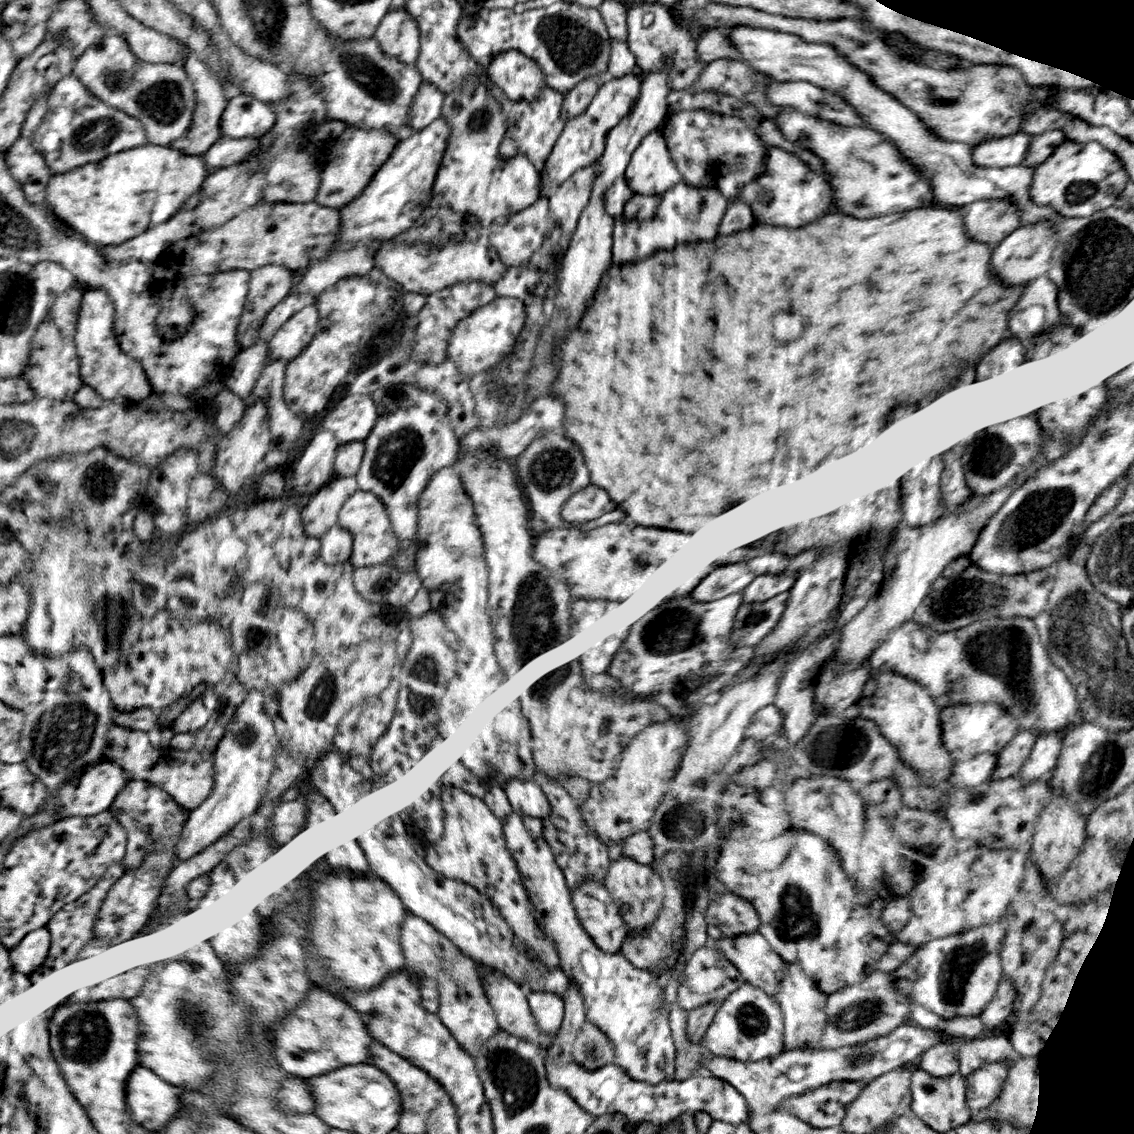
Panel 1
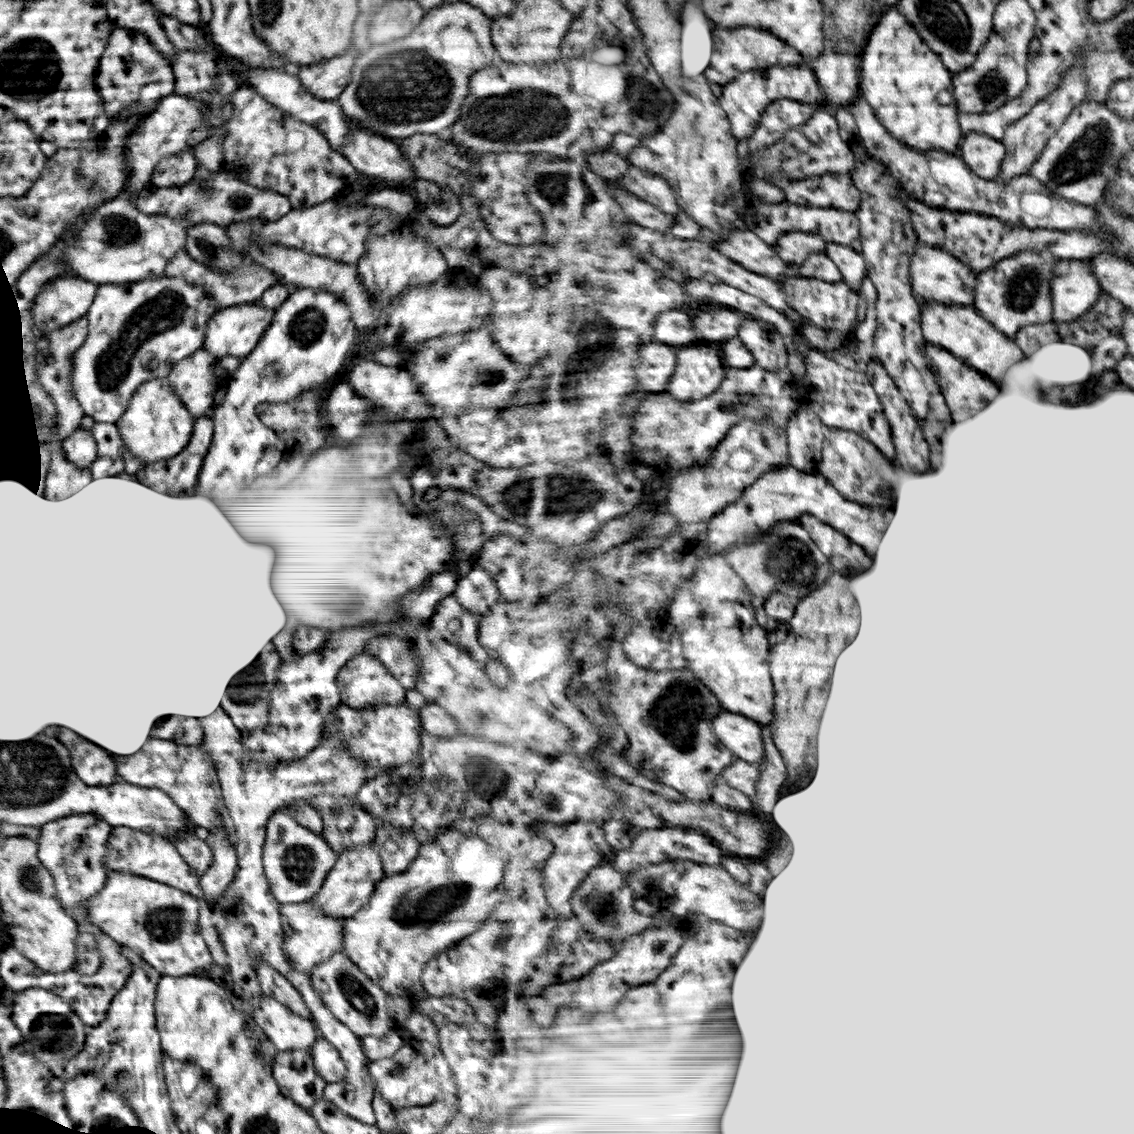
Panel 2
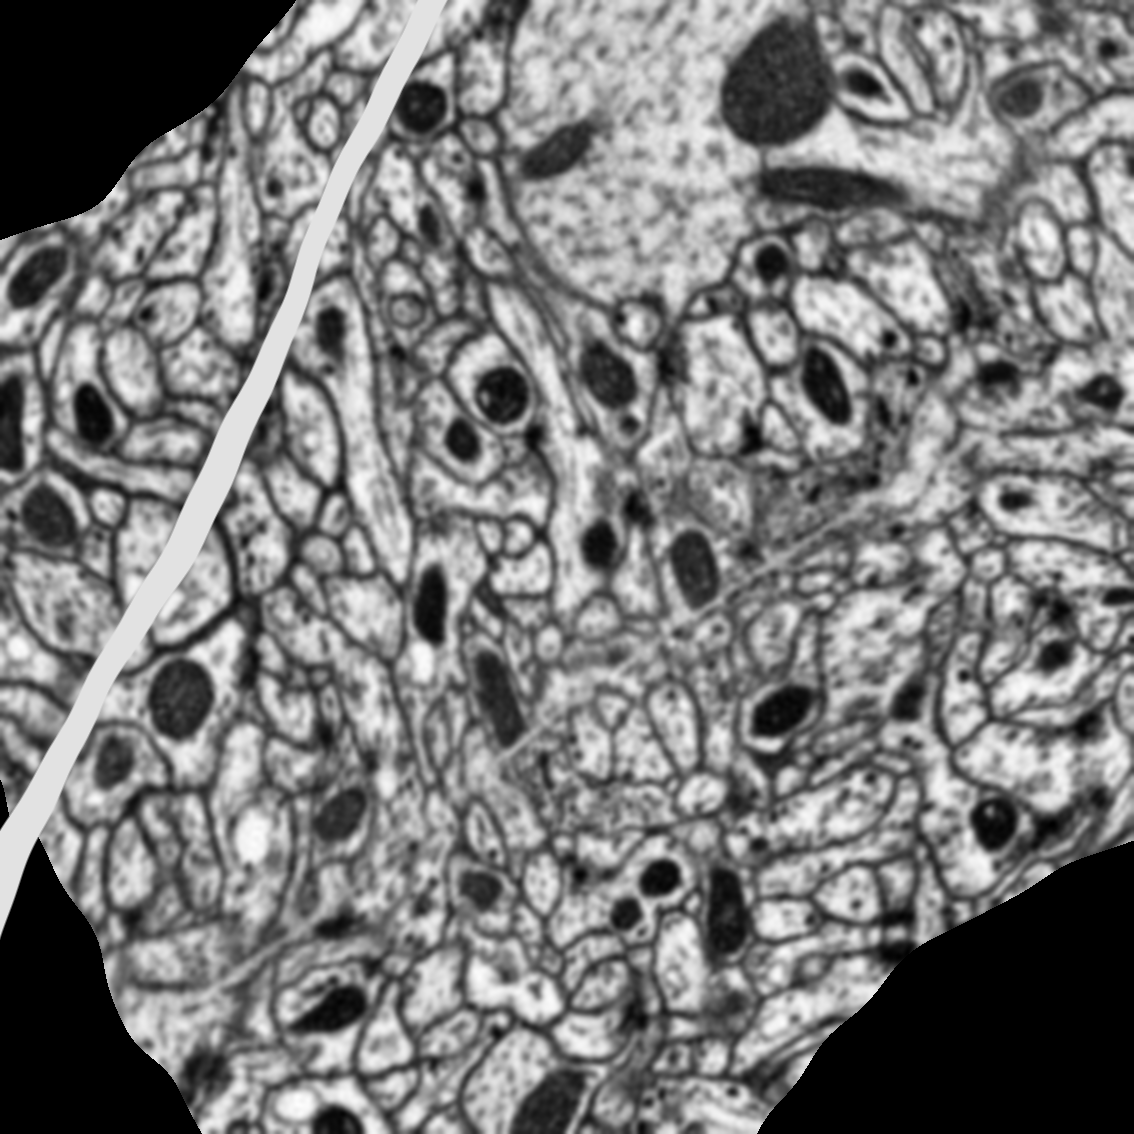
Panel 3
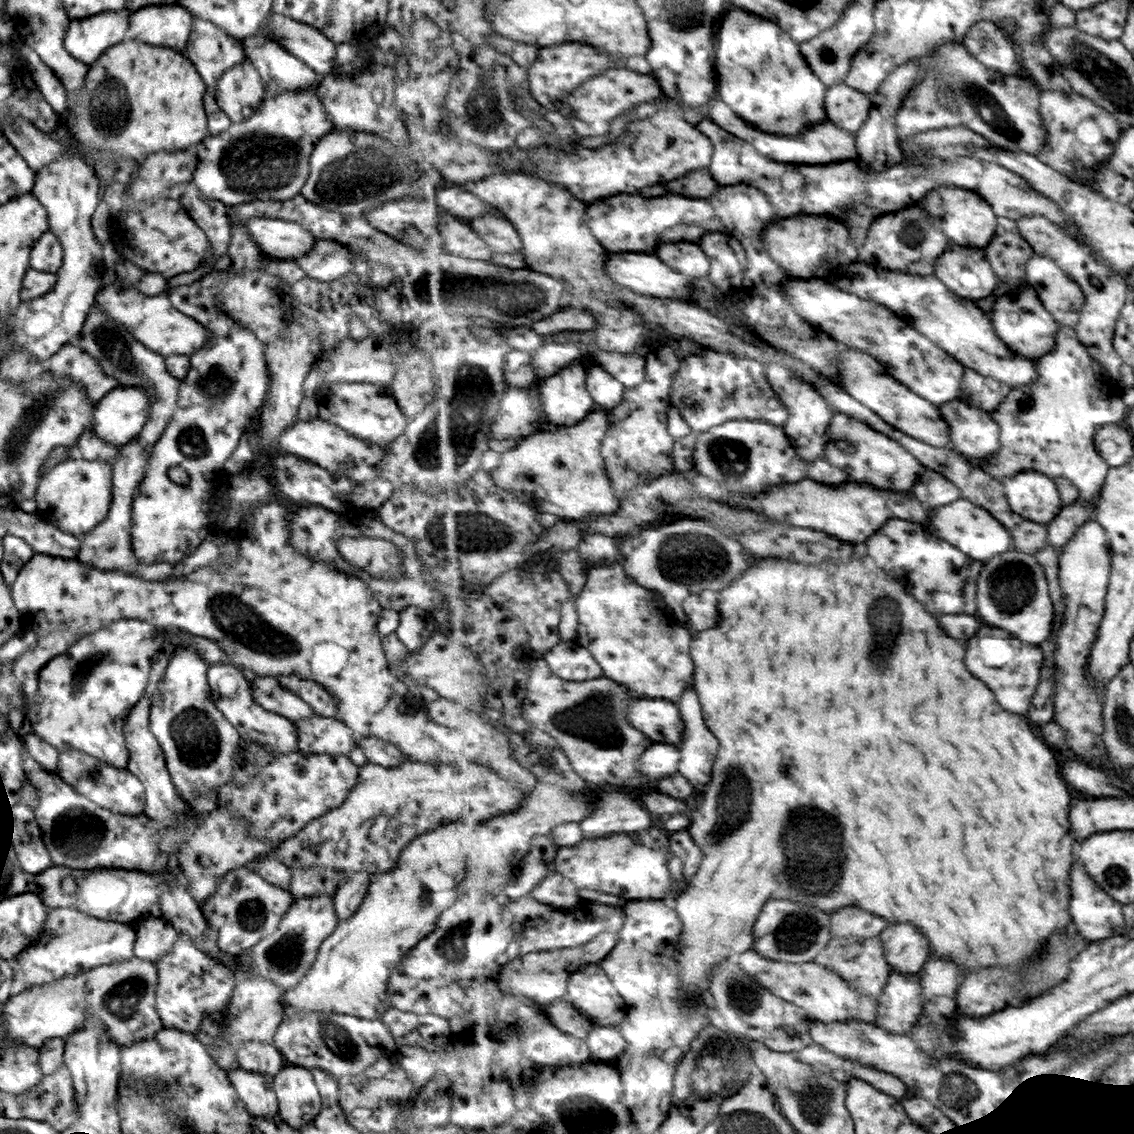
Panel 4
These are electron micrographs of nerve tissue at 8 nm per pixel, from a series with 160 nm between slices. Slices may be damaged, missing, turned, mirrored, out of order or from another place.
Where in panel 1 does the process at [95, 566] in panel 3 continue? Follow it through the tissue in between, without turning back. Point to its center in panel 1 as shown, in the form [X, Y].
[159, 92]

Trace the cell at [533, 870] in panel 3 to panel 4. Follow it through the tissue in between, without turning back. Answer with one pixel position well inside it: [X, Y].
[280, 240]

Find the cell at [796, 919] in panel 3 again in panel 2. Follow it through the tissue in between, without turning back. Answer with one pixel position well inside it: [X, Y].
[237, 330]

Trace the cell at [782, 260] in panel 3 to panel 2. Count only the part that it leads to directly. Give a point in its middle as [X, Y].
[775, 771]

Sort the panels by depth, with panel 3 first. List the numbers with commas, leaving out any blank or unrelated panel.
3, 4, 2, 1

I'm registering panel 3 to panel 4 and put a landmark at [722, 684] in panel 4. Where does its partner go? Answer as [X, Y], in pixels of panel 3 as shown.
[680, 268]

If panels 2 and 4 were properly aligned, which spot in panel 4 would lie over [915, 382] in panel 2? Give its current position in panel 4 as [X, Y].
[815, 339]

